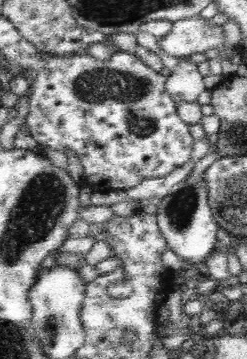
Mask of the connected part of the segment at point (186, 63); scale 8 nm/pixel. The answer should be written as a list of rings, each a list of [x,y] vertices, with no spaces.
[[[191,58],[178,59],[176,67],[167,77],[167,92],[176,102],[196,101],[199,95],[207,89],[204,78],[204,74],[200,72],[200,66],[194,64]]]

